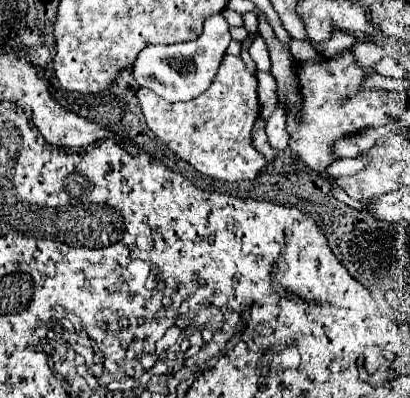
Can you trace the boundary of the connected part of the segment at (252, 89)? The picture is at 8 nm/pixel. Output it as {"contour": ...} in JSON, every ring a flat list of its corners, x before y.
{"contour":[[225,54,225,56,223,56,223,62,221,62,221,66,219,66,219,72,217,72,217,76,213,78,213,84,209,86,209,90,205,90,201,96,197,96,197,98,193,98,193,100,189,100,189,102,173,102,173,104,169,104,169,102,165,102,163,98,159,98,157,94,153,94,153,92,149,92,149,90,145,90,145,88,139,88,139,96,149,96,149,104,145,106,145,110,149,108,149,128,151,128,153,134,251,134,251,130,253,130,253,126,255,126,255,122,257,122,257,118,259,118,257,78,245,68,245,62,241,60,241,56,231,56,231,54]]}

